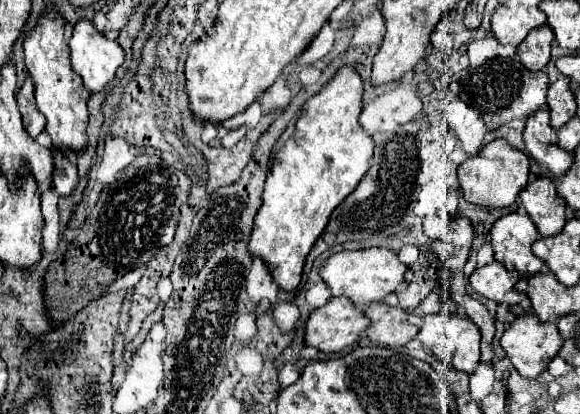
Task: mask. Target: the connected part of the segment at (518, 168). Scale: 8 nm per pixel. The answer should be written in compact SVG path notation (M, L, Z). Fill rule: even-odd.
M503 138L489 142L479 150L477 156L465 160L459 166L459 184L461 184L463 198L471 204L485 206L485 208L511 206L517 200L519 192L525 188L527 176L529 176L529 158L523 152L511 148Z

